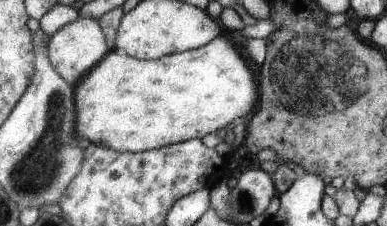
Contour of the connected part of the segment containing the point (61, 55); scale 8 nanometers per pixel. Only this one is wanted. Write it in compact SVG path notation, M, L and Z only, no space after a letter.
M79 16L76 21L64 25L49 38L48 53L50 61L53 61L54 69L70 85L77 85L94 67L108 55L109 44L105 30L101 22L95 18L83 18Z

